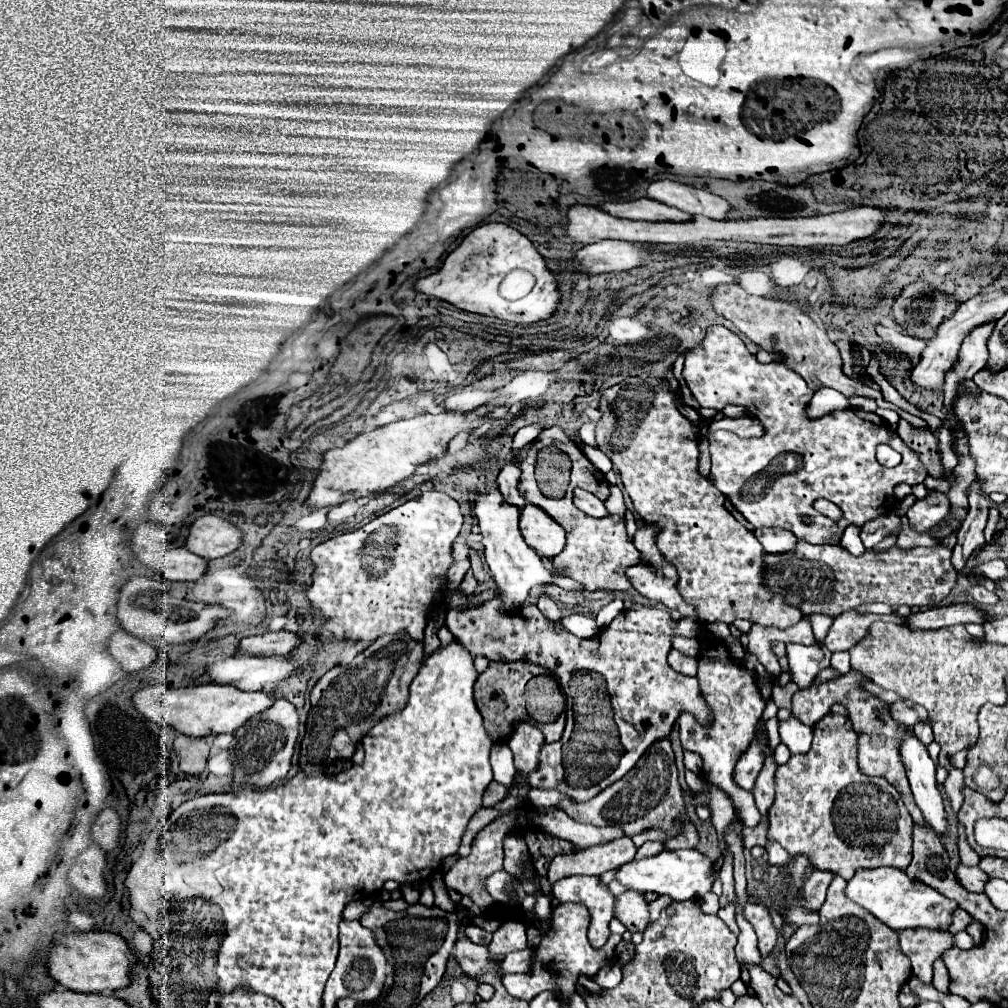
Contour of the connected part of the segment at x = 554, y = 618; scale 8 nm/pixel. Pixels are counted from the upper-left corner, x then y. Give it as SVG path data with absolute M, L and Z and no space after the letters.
M545 594L539 598L537 608L541 610L541 614L543 614L549 622L553 622L553 624L561 624L561 620L563 620L563 612L557 612L557 604L555 604L551 598L547 598Z

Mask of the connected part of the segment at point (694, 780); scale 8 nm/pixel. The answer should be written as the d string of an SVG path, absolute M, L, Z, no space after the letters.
M685 770L685 780L687 780L687 786L691 786L695 790L695 794L701 794L701 792L707 790L707 784L695 772Z

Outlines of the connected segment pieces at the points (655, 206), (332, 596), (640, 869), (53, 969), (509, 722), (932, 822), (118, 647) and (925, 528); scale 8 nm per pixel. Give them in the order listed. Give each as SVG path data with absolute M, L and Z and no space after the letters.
M633 200L633 202L621 202L621 204L613 204L607 202L603 204L603 210L617 216L617 218L629 218L629 220L649 220L649 222L687 222L693 220L693 216L661 204L657 200Z
M425 492L415 500L405 502L399 508L371 520L355 532L339 534L313 548L311 560L315 562L313 584L307 588L307 596L313 606L333 624L345 628L345 636L351 640L373 642L383 634L407 632L413 640L423 640L423 628L433 616L435 602L445 596L447 568L453 564L453 540L461 532L463 514L459 504L441 492Z
M687 848L687 850L665 850L653 858L643 858L643 860L631 860L627 864L623 864L617 872L617 880L625 886L629 886L631 890L637 892L655 892L655 894L665 894L671 896L673 900L681 902L681 900L691 900L691 898L701 898L703 894L707 894L713 886L713 882L717 880L719 870L715 870L713 860L695 850L695 848Z
M75 932L59 936L49 950L49 974L65 988L75 992L103 992L119 990L131 984L131 970L139 958L129 948L123 936L111 932Z
M517 660L517 662L491 662L487 666L487 670L477 678L475 682L475 702L477 708L483 716L485 728L489 732L489 736L495 742L503 742L507 740L507 736L513 734L513 728L517 724L517 720L527 720L527 710L523 704L523 686L535 675L543 674L546 670L537 666L537 664L529 664L525 660Z
M905 734L901 742L901 758L911 784L911 794L923 812L925 822L937 836L945 836L949 830L943 796L935 780L935 762L927 748L913 734Z
M123 630L115 632L111 636L109 652L121 664L121 668L125 672L137 672L137 670L151 666L159 654L151 644L147 644Z
M929 492L929 496L925 500L917 500L909 512L909 526L913 532L917 534L925 534L929 532L929 528L933 528L937 522L941 522L949 512L949 500L943 492Z

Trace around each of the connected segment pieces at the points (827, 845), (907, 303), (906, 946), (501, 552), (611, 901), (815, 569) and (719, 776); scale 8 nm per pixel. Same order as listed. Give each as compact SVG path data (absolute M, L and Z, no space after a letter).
M827 714L813 728L813 746L807 754L795 754L775 772L775 802L769 810L769 842L779 842L791 856L807 856L817 870L829 870L849 880L857 868L893 866L905 870L911 864L913 820L899 792L885 780L865 776L857 768L857 734L847 716Z
M937 294L931 296L931 300L921 298L909 298L909 296L899 296L893 304L893 316L899 324L909 324L909 322L921 322L921 324L941 324L953 312L957 310L955 302L949 302L945 296Z
M913 928L899 932L899 944L901 950L911 958L913 974L921 982L931 984L933 962L941 958L945 950L955 946L955 936L949 930L933 932L929 928Z
M493 488L491 494L485 494L485 492L477 494L477 500L475 500L475 516L477 516L477 522L479 522L479 532L483 536L485 558L487 558L491 576L495 580L495 590L499 592L499 598L501 598L499 610L503 614L519 612L521 606L525 606L525 600L529 596L529 590L533 586L539 586L539 584L552 583L561 588L573 591L581 589L581 585L573 579L553 577L549 570L545 570L545 566L541 564L541 558L521 538L519 524L517 524L517 516L519 516L517 508L515 506L509 506L503 500L503 496L501 496L501 492L497 488Z
M571 876L553 884L553 896L559 902L583 902L591 910L589 942L593 948L609 938L609 922L615 916L615 896L599 876Z
M799 542L795 554L765 556L765 582L773 592L783 594L789 604L799 606L805 614L821 612L839 616L863 602L885 602L893 608L901 604L911 608L929 608L939 604L957 585L957 573L949 560L951 555L952 549L945 546L937 546L935 552L927 552L927 548L903 552L893 546L883 554L867 550L863 556L855 558L841 546L813 546Z
M699 632L699 664L697 664L697 680L703 692L703 698L709 702L715 714L715 722L711 728L703 728L697 724L693 715L685 712L679 715L679 740L685 750L693 750L703 760L703 776L707 782L723 788L733 800L734 810L737 810L747 826L757 826L763 816L759 814L751 791L743 790L735 786L733 782L733 766L749 748L753 734L755 734L755 722L763 712L763 696L755 682L755 676L749 674L749 670L733 660L731 652L725 648L725 642L707 634Z

